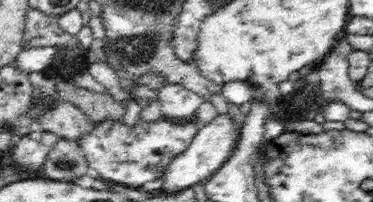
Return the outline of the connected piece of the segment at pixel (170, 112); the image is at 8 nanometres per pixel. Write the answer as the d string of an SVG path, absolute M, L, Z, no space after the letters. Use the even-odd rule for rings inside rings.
M179 83L163 84L158 90L161 113L173 123L194 119L194 113L205 99Z

